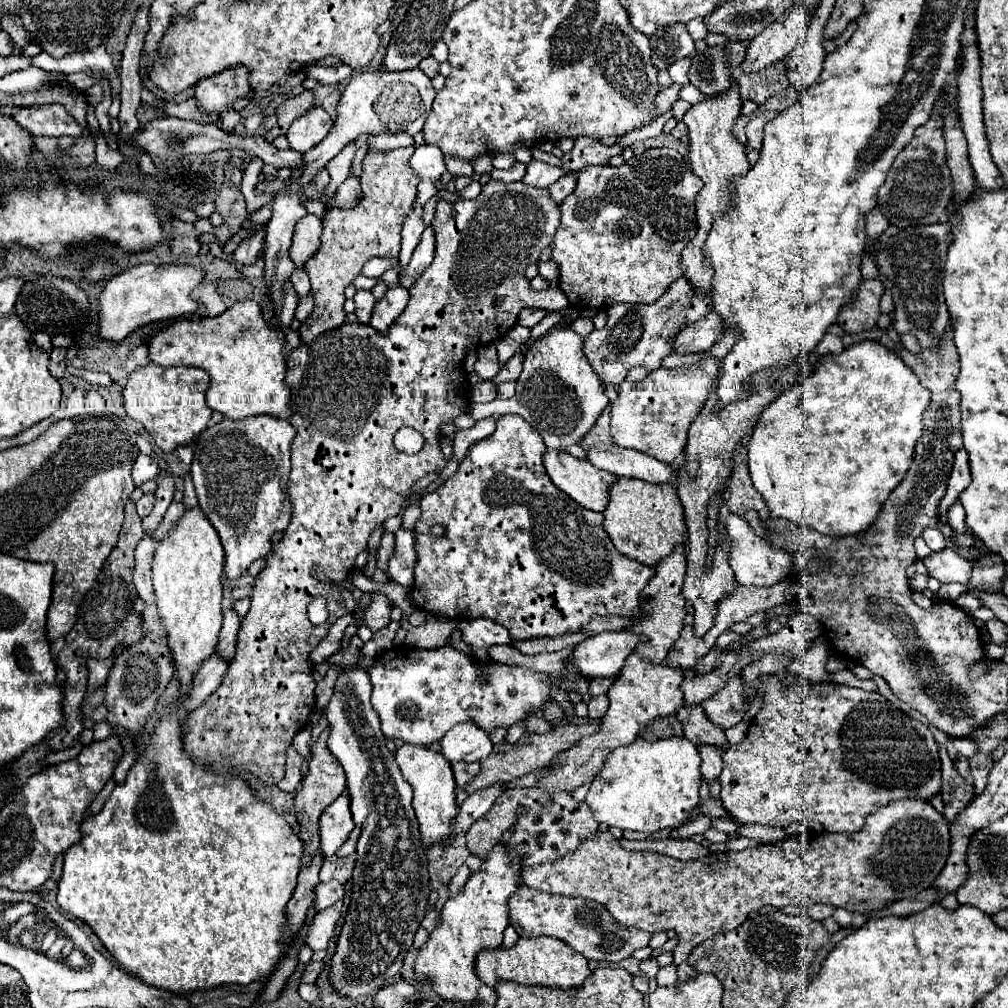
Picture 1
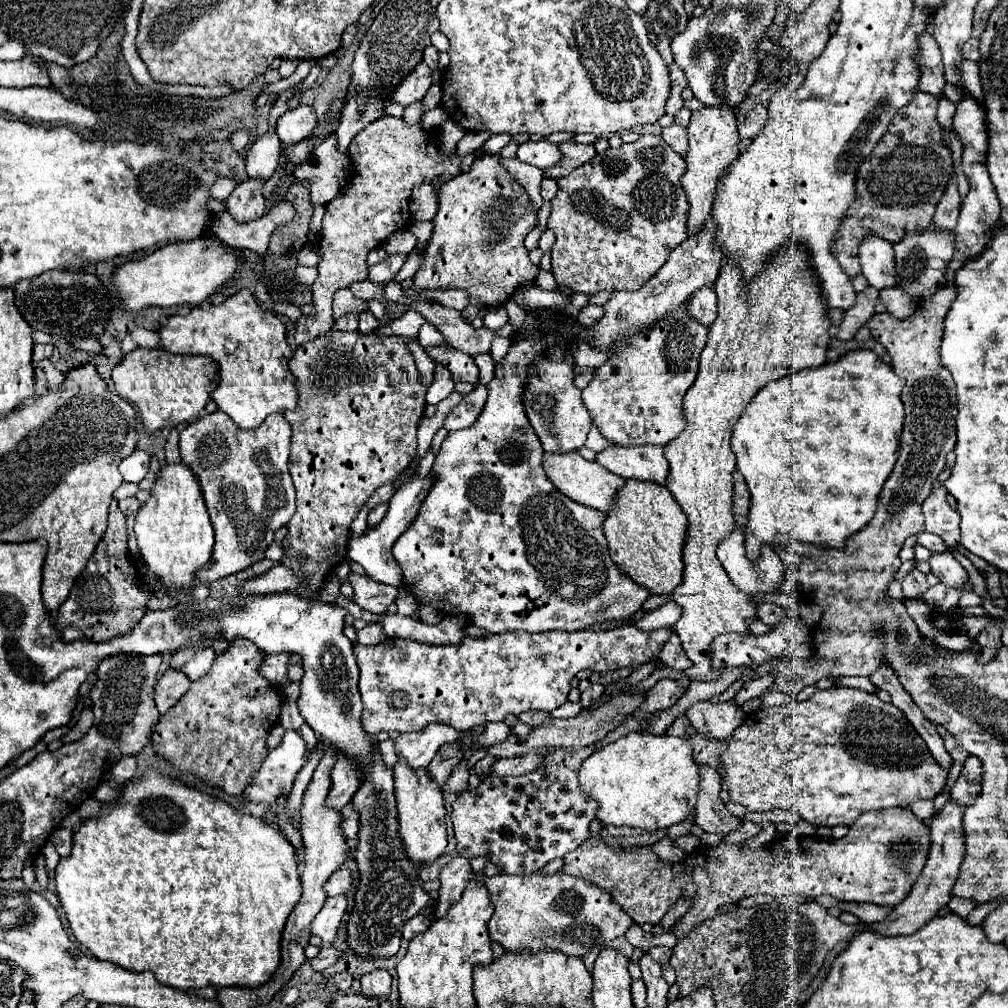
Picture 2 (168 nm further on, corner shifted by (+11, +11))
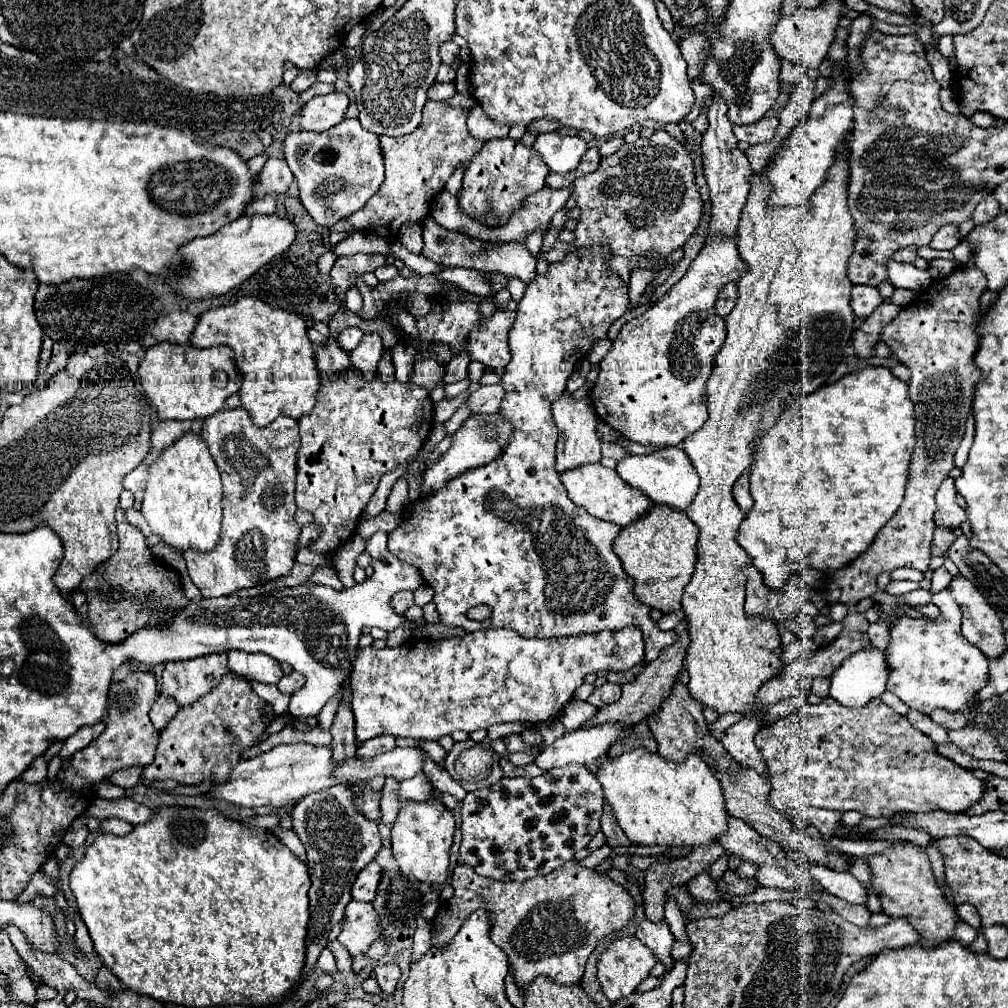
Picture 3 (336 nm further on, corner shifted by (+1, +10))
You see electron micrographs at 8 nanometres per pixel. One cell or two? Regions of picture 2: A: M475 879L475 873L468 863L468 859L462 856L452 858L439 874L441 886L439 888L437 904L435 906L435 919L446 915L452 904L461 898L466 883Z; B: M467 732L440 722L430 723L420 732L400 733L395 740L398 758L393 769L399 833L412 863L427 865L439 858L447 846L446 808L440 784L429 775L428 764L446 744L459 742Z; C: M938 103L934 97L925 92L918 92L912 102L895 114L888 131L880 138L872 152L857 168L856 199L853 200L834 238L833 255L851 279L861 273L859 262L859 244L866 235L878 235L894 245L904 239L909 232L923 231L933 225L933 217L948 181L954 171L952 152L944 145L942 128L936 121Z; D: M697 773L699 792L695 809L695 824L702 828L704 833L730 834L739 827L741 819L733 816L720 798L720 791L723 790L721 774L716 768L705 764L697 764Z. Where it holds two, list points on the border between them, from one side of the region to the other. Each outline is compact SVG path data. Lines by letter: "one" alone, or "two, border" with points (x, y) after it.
A: one
B: two, border (400, 756), (412, 767), (427, 767)
C: one
D: one

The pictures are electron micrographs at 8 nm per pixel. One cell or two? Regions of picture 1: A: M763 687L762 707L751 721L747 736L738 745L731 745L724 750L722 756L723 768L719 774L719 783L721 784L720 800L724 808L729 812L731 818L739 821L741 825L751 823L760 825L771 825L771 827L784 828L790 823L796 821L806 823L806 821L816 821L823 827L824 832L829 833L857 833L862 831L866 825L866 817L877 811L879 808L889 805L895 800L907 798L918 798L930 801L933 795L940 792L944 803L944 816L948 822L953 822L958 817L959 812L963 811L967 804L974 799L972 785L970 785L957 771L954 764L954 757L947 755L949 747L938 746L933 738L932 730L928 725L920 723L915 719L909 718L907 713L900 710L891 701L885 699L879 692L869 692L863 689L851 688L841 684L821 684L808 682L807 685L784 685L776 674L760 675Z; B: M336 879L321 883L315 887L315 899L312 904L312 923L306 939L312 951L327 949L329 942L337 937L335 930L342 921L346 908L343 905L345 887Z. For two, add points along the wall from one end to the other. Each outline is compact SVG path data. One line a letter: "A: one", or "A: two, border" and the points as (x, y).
A: two, border (938, 746), (941, 768), (940, 792)
B: two, border (341, 901), (338, 900), (321, 910), (313, 912)

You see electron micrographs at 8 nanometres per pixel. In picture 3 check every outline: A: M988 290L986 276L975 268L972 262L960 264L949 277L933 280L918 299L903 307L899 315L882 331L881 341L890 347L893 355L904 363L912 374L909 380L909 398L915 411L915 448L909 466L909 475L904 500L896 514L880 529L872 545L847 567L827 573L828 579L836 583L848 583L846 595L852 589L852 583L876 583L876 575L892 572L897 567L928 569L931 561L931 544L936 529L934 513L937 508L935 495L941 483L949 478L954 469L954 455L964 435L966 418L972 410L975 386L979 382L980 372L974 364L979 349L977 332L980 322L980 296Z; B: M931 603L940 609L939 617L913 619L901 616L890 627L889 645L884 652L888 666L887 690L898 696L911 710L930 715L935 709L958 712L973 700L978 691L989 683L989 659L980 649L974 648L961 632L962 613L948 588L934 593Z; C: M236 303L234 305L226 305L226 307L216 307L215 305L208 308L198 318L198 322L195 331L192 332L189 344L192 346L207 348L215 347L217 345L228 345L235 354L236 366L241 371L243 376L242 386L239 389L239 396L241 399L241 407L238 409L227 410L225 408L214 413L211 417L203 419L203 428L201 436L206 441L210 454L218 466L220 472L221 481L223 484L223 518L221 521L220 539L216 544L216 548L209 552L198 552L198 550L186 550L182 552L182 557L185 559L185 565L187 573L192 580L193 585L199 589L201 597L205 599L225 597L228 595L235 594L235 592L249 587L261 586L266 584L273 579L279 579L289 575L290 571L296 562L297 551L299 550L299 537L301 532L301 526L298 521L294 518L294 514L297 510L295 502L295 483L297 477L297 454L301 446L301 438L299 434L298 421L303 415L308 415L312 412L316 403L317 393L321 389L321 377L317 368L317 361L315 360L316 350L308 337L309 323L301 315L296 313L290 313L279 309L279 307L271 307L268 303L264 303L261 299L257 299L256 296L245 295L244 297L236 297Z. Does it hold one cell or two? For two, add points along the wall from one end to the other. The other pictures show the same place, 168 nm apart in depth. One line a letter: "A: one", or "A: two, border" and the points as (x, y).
A: one
B: one
C: two, border (241, 407), (259, 426), (264, 426), (281, 415), (290, 416), (296, 422)

